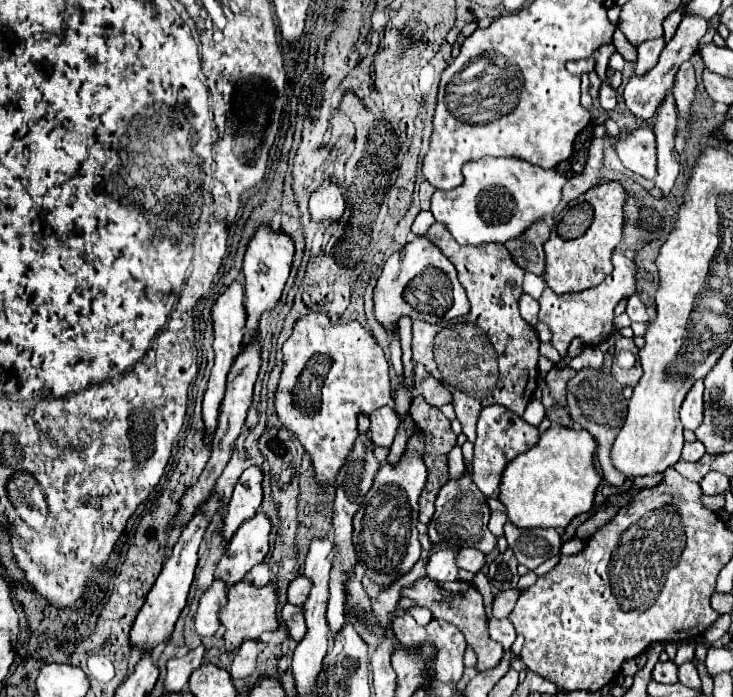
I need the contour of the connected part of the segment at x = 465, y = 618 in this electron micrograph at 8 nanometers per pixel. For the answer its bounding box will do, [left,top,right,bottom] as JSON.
[403,577,505,671]

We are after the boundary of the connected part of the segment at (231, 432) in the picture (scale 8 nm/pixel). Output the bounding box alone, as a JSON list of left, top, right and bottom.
[175,341,261,527]

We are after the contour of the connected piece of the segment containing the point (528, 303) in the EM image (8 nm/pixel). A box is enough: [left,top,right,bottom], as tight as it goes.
[519,293,539,327]

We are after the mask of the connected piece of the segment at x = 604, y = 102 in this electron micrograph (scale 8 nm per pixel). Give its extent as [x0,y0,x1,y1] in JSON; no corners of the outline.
[599,75,617,111]

